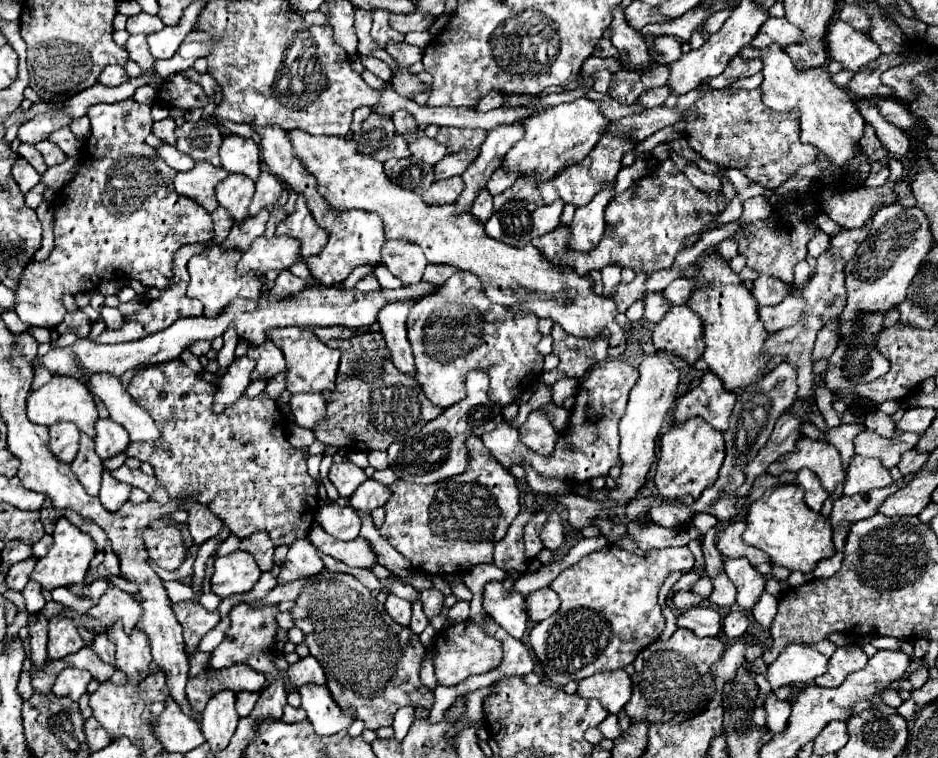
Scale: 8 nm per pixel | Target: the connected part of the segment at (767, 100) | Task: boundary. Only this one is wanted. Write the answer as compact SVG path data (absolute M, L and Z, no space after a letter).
M747 44L741 48L739 56L745 60L759 58L763 62L763 82L759 90L765 106L777 112L801 112L801 140L805 140L805 144L817 146L835 164L847 164L847 160L853 158L853 144L857 144L863 136L865 120L857 108L853 108L853 96L841 86L833 84L831 74L825 68L799 70L793 66L789 54L785 52L785 46L781 44L771 44L765 50Z

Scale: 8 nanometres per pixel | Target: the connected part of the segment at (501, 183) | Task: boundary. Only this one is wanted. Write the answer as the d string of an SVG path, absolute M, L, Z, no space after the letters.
M497 168L497 172L493 172L493 176L487 182L487 190L491 192L491 196L501 194L503 190L507 190L519 176L515 172L507 172L505 168Z

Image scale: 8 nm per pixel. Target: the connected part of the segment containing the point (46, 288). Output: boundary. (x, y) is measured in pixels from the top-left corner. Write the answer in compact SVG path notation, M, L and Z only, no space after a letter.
M129 98L117 104L95 104L87 116L91 120L91 136L81 148L81 170L57 192L51 204L55 210L55 248L45 260L31 260L19 278L15 312L29 326L55 328L67 314L63 296L75 296L85 290L95 292L103 278L133 278L149 288L169 288L169 284L173 284L175 252L185 244L207 244L213 240L213 220L209 212L195 200L173 192L175 170L145 144L145 136L153 124L151 106Z

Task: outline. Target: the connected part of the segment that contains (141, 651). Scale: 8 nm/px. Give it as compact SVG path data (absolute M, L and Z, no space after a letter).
M117 622L111 628L111 640L117 646L115 658L117 658L117 668L123 670L129 678L129 682L141 682L147 678L147 666L153 660L151 658L151 648L149 648L149 638L145 632L139 628L133 628L131 634L123 632L123 626Z

